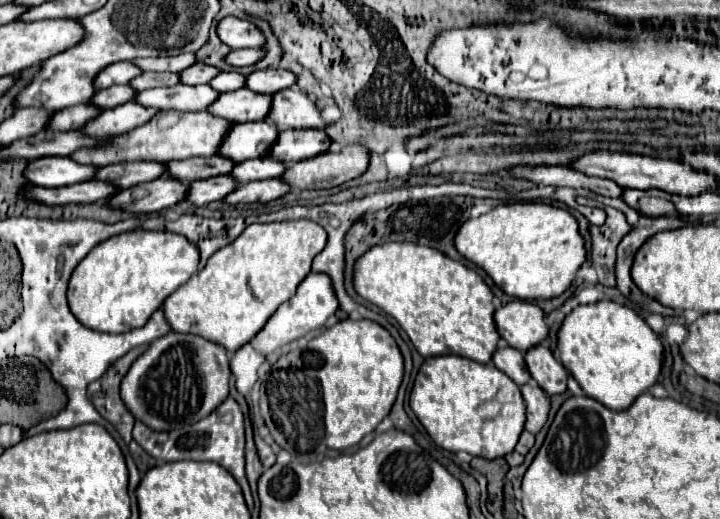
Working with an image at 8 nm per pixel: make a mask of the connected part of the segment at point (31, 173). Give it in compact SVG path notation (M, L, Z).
M44 156L30 160L24 172L24 178L36 186L58 188L78 182L88 182L94 178L94 166L82 166L66 156Z

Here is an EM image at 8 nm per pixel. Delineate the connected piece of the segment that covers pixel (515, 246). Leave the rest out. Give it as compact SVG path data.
M542 202L502 204L478 218L470 218L458 228L454 236L454 246L466 260L480 266L494 280L494 284L500 286L508 296L522 300L560 296L572 284L574 272L586 260L584 238L578 232L576 218L562 208L554 208Z

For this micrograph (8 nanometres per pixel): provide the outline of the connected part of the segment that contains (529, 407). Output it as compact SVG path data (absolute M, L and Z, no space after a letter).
M534 380L526 382L524 386L520 386L522 390L522 398L526 404L526 422L524 422L524 430L536 434L546 418L548 418L548 410L550 410L550 400L548 396L542 392L542 388L538 388L538 384L534 384Z

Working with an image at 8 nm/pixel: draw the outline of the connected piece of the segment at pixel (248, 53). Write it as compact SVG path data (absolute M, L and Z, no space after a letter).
M232 50L226 56L226 64L230 66L252 66L262 58L262 50Z

